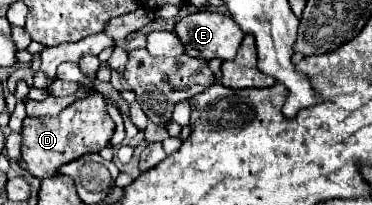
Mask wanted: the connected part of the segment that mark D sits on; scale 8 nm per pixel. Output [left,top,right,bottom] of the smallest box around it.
[18,92,114,178]

